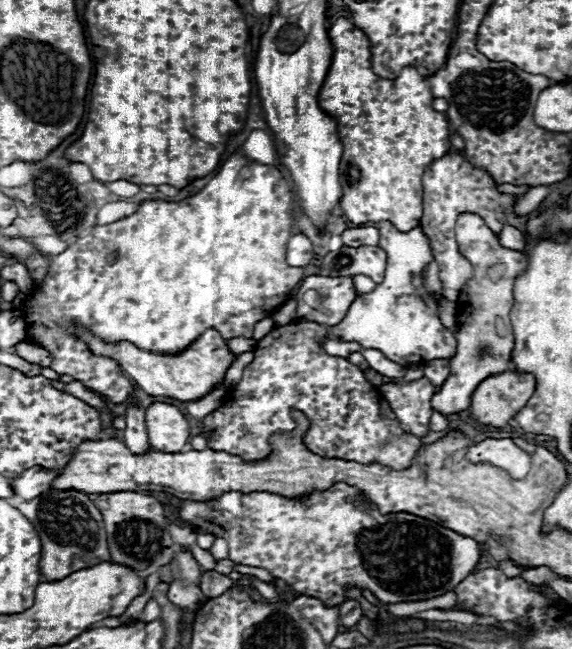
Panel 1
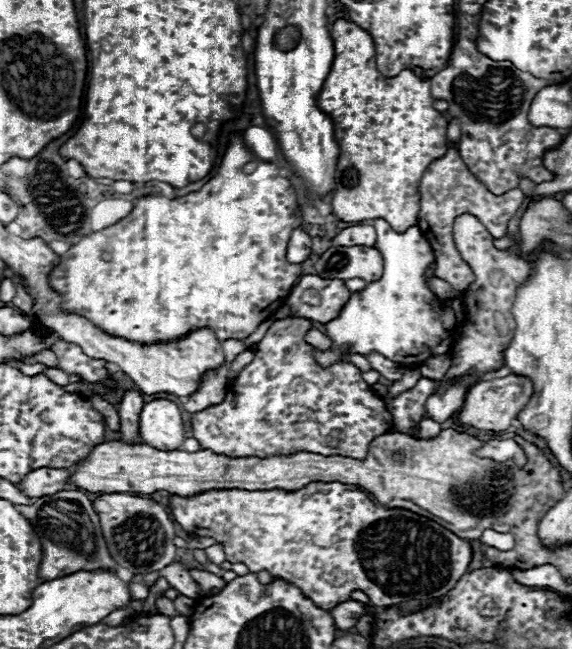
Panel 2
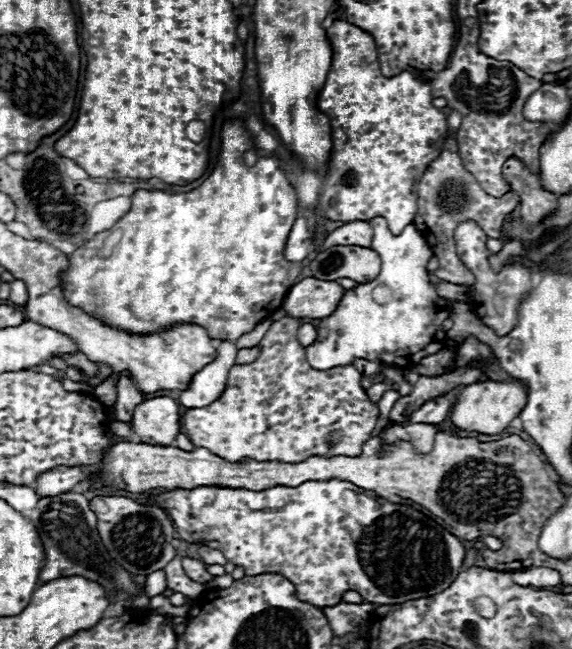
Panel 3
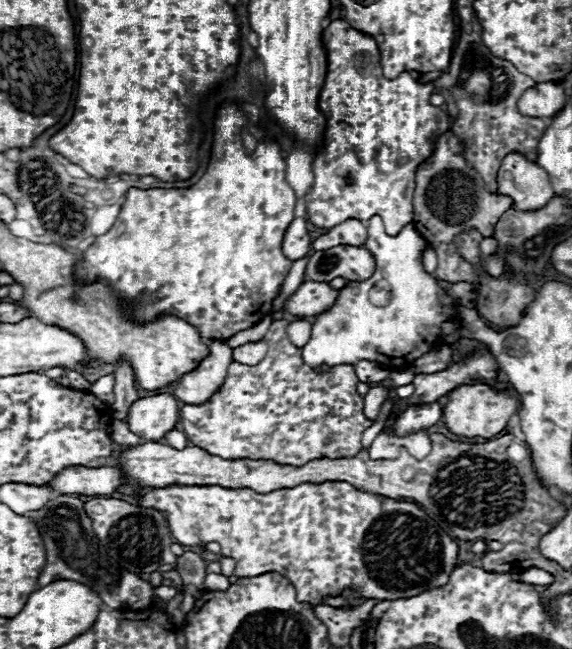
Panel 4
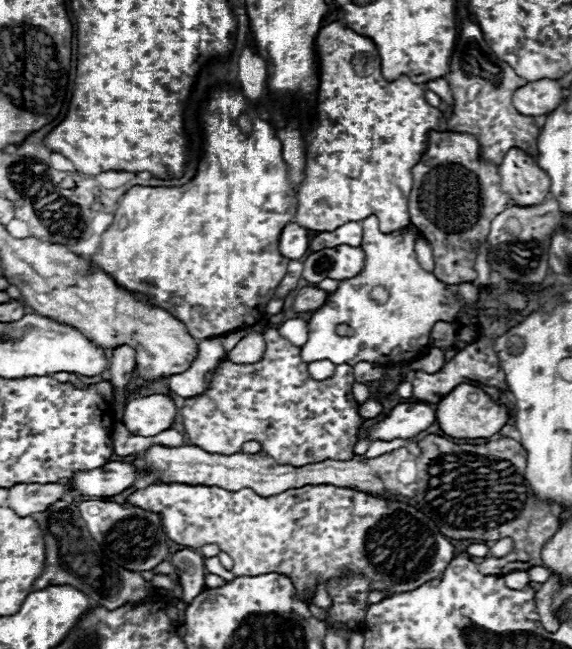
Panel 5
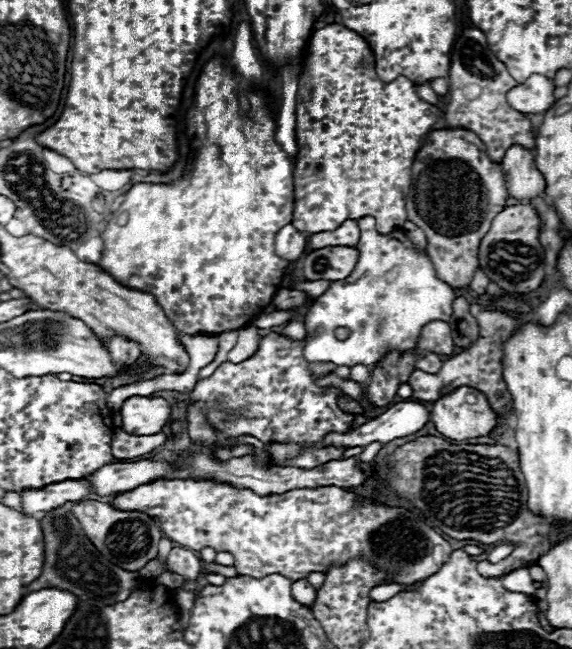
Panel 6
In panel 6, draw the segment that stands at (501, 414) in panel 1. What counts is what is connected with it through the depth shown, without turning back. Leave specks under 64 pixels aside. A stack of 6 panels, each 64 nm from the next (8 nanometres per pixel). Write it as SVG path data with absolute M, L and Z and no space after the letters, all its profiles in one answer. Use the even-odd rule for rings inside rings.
M462 386L462 388L450 392L448 396L442 396L440 400L436 400L432 404L430 422L436 426L436 430L442 436L446 436L450 440L468 440L468 438L476 438L476 436L488 436L490 430L496 426L498 416L490 408L490 404L484 398L484 394L480 394L474 388Z

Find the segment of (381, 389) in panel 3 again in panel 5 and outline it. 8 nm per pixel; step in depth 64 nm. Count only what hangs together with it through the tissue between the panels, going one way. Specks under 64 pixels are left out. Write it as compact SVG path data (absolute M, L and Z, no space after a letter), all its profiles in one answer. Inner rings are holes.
M370 396L368 400L366 400L366 404L362 404L360 408L358 408L358 412L360 412L360 416L362 418L376 418L380 412L382 412L382 402L375 398L375 396Z

